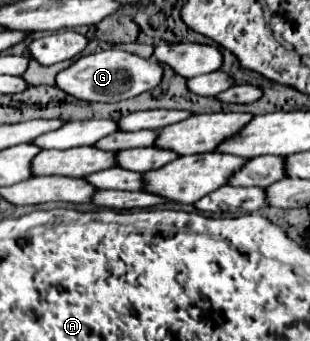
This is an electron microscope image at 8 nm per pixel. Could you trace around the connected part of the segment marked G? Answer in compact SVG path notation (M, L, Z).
M110 49L110 51L92 53L92 55L82 55L68 69L58 73L56 85L62 91L66 91L66 93L70 93L82 101L114 103L114 101L130 99L130 97L136 97L144 91L154 89L162 81L162 75L164 75L164 69L154 59L142 59L134 53Z

